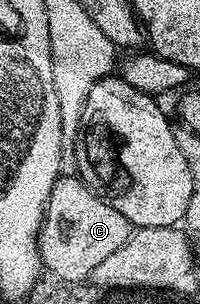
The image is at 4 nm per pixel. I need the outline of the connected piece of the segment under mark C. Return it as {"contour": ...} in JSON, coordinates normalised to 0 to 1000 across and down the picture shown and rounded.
{"contour":[[[390,579],[375,586],[285,586],[270,618],[240,648],[240,668],[220,688],[220,730],[200,740],[200,773],[190,776],[190,816],[200,819],[200,868],[230,891],[245,888],[280,914],[305,914],[305,931],[375,934],[415,931],[425,918],[455,905],[470,882],[490,882],[490,868],[510,868],[510,855],[530,855],[530,842],[555,842],[570,829],[590,829],[590,816],[610,816],[610,803],[630,803],[630,789],[660,773],[670,747],[655,730],[630,724],[630,711],[610,711],[610,697],[585,697],[580,688],[550,684],[550,671],[530,671],[530,658],[510,658],[475,638]]]}

